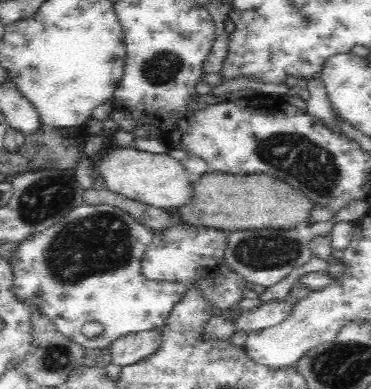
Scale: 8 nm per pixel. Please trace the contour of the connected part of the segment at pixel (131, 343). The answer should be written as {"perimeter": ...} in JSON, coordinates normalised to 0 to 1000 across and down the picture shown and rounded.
{"perimeter":[[[394,851],[340,859],[294,884],[299,933],[313,941],[367,936],[415,910],[434,882],[434,851]]]}

